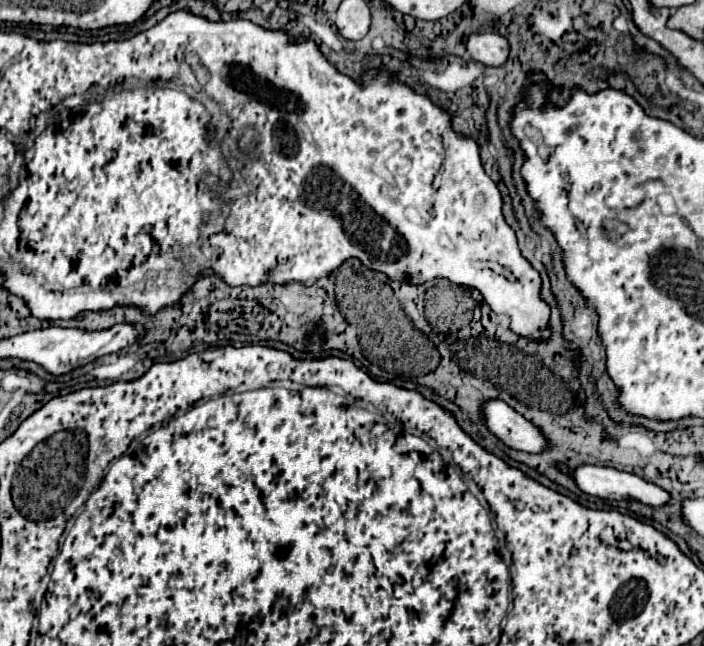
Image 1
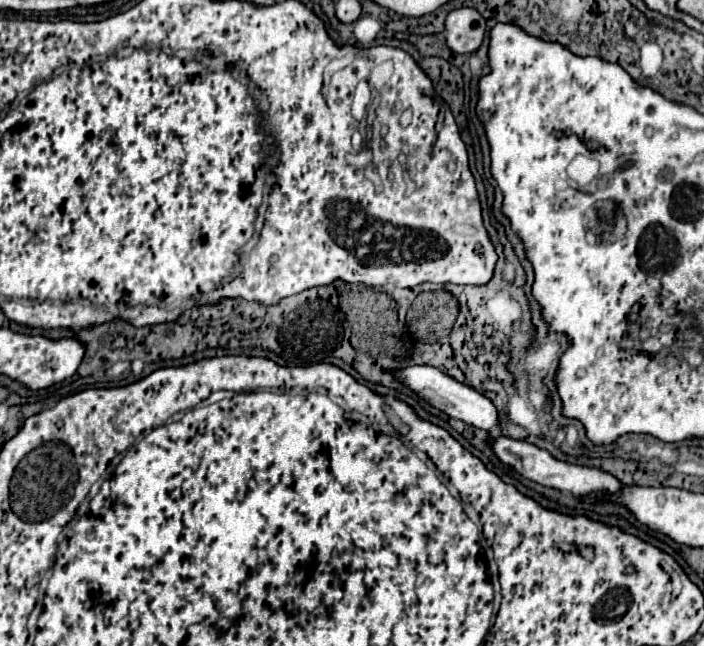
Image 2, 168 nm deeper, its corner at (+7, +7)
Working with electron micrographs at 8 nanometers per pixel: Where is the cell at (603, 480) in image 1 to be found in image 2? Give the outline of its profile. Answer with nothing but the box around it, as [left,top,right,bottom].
[490,436,622,496]

